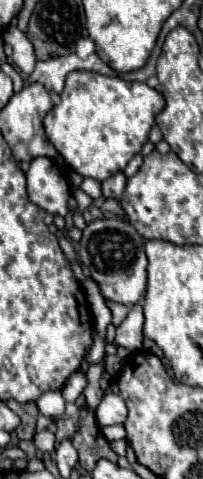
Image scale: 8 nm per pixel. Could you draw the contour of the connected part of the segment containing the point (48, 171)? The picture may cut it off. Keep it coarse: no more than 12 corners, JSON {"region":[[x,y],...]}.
{"region":[[35,158],[27,190],[39,208],[65,216],[71,188],[49,158]]}

